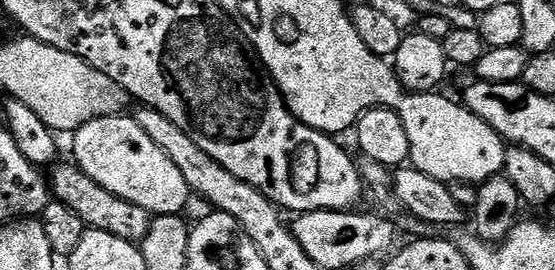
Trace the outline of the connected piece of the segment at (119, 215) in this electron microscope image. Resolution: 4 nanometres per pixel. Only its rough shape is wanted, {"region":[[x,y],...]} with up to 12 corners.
{"region":[[74,163],[49,176],[54,199],[81,214],[88,228],[136,246],[152,213]]}

